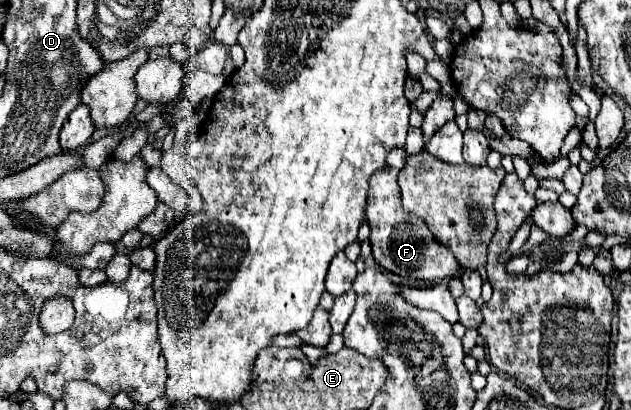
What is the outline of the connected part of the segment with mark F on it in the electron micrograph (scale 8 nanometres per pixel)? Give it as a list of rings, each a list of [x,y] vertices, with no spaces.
[[[385,166],[377,170],[369,180],[369,198],[367,198],[367,220],[371,226],[371,246],[373,258],[385,270],[411,278],[411,280],[429,280],[439,282],[443,278],[459,276],[459,260],[447,250],[441,242],[435,240],[427,224],[405,212],[401,206],[401,192],[397,186],[397,174],[391,174],[391,168]]]

